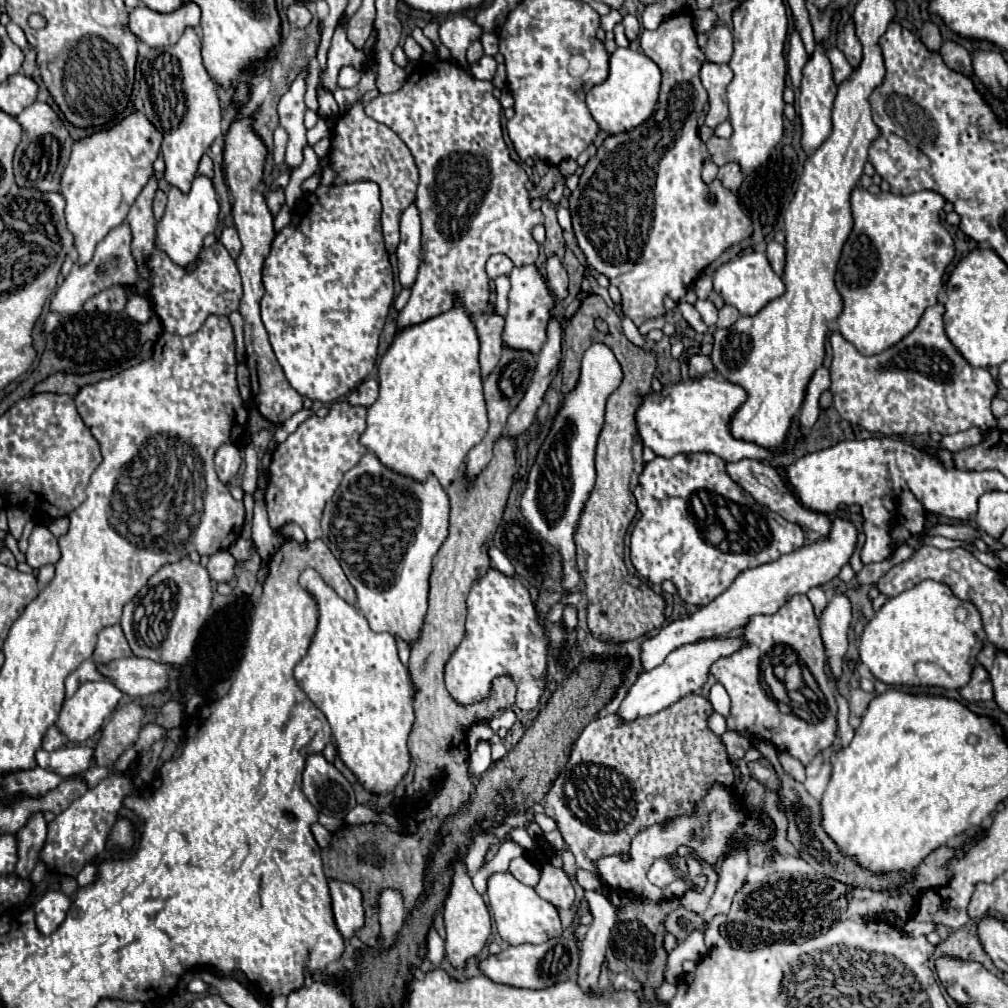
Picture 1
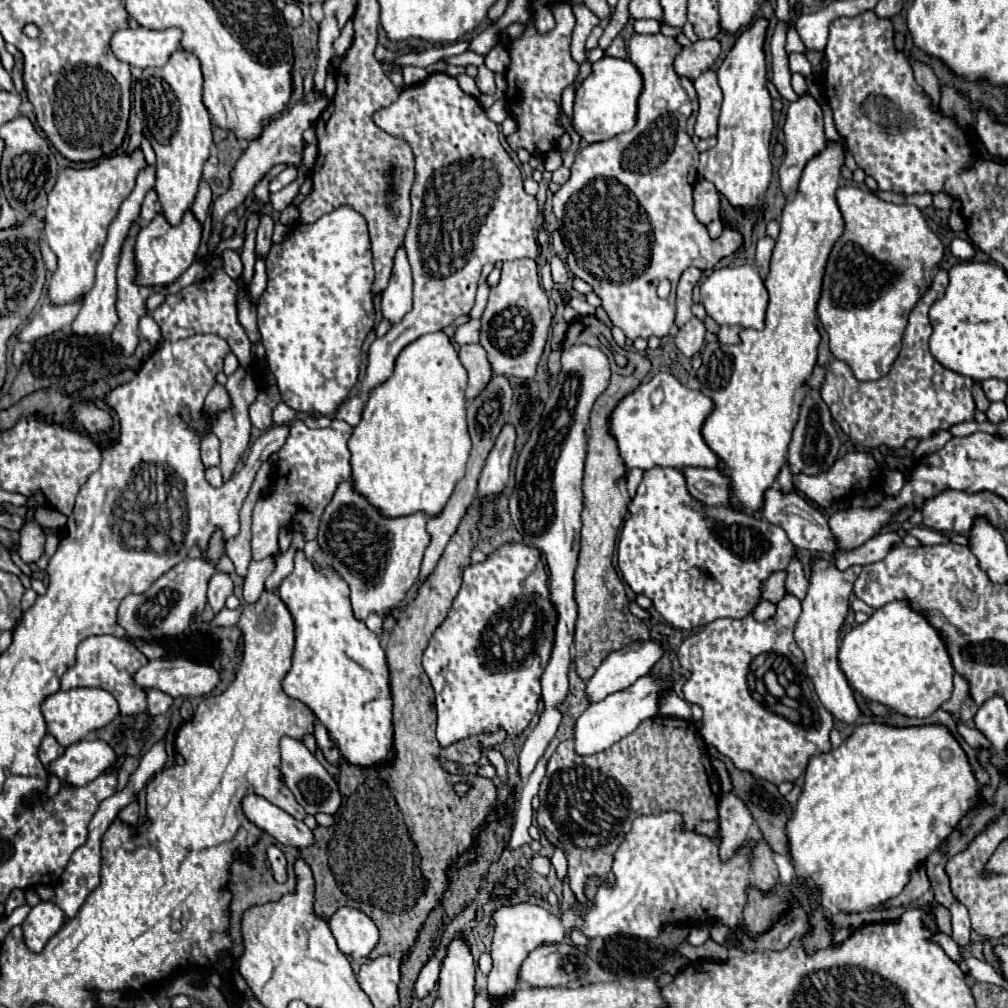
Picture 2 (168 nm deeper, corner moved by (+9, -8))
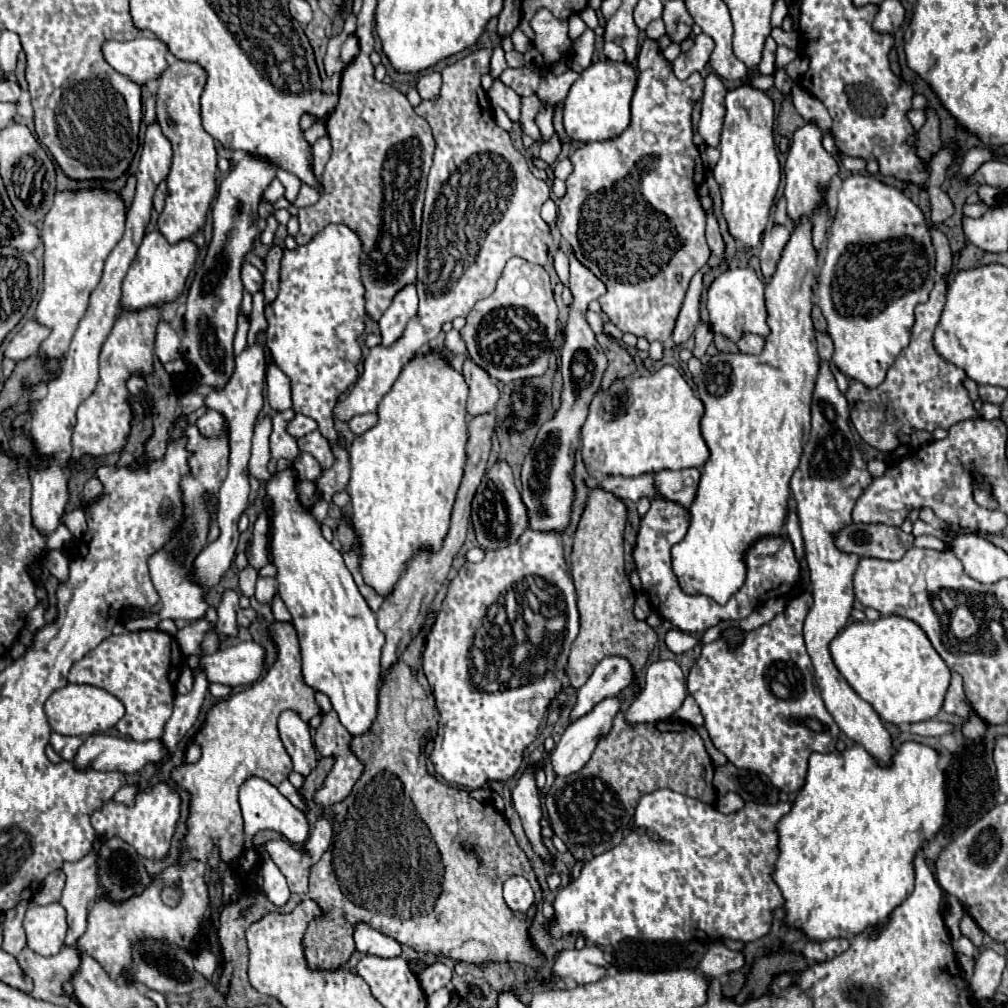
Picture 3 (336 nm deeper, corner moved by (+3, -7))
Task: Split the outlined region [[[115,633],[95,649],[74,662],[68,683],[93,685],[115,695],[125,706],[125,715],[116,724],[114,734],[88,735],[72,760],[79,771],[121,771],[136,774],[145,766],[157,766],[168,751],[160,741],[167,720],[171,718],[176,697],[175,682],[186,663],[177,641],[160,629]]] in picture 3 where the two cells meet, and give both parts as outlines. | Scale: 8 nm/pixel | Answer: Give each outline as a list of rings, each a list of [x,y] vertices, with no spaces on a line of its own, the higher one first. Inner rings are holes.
[[[160,629],[115,633],[74,662],[68,683],[93,685],[115,695],[125,706],[125,715],[116,724],[117,735],[138,742],[163,736],[176,697],[175,682],[186,663],[177,641]]]
[[[111,732],[104,734],[88,735],[72,760],[73,766],[79,771],[121,771],[123,774],[136,774],[143,770],[145,766],[157,766],[162,757],[167,756],[168,751],[162,745],[160,738],[152,741],[138,742],[126,736],[114,734]]]

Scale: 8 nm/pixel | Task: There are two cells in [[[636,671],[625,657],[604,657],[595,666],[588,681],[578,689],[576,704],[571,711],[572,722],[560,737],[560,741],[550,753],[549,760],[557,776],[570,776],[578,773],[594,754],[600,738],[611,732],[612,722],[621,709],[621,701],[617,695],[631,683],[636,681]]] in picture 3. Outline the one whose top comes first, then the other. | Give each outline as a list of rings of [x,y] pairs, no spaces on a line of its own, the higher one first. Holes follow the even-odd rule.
[[[604,657],[595,666],[588,681],[578,689],[576,704],[571,711],[571,719],[579,720],[579,717],[592,711],[595,704],[603,699],[616,697],[629,684],[635,683],[636,677],[633,665],[625,657]]]
[[[609,697],[603,699],[589,713],[579,717],[579,720],[572,720],[560,737],[560,741],[550,753],[549,760],[553,766],[554,773],[557,776],[570,776],[572,773],[578,773],[588,763],[594,754],[596,746],[599,744],[600,738],[611,732],[612,722],[621,709],[621,701],[618,697]]]

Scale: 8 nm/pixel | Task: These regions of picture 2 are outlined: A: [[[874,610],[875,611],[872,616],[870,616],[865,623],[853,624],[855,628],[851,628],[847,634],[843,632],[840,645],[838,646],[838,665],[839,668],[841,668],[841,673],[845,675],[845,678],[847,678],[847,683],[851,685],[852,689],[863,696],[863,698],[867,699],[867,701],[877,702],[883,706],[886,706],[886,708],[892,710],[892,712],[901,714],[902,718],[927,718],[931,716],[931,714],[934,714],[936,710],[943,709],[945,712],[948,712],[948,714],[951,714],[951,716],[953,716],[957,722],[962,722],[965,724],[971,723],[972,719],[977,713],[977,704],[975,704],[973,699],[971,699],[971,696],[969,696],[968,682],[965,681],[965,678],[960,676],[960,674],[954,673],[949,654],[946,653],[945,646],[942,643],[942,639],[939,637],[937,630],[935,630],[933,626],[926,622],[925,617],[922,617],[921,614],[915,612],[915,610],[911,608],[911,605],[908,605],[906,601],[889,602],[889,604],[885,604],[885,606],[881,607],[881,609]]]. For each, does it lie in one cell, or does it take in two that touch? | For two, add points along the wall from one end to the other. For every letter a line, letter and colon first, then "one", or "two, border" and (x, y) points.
A: two, border (954, 673), (952, 675), (952, 691), (940, 708)

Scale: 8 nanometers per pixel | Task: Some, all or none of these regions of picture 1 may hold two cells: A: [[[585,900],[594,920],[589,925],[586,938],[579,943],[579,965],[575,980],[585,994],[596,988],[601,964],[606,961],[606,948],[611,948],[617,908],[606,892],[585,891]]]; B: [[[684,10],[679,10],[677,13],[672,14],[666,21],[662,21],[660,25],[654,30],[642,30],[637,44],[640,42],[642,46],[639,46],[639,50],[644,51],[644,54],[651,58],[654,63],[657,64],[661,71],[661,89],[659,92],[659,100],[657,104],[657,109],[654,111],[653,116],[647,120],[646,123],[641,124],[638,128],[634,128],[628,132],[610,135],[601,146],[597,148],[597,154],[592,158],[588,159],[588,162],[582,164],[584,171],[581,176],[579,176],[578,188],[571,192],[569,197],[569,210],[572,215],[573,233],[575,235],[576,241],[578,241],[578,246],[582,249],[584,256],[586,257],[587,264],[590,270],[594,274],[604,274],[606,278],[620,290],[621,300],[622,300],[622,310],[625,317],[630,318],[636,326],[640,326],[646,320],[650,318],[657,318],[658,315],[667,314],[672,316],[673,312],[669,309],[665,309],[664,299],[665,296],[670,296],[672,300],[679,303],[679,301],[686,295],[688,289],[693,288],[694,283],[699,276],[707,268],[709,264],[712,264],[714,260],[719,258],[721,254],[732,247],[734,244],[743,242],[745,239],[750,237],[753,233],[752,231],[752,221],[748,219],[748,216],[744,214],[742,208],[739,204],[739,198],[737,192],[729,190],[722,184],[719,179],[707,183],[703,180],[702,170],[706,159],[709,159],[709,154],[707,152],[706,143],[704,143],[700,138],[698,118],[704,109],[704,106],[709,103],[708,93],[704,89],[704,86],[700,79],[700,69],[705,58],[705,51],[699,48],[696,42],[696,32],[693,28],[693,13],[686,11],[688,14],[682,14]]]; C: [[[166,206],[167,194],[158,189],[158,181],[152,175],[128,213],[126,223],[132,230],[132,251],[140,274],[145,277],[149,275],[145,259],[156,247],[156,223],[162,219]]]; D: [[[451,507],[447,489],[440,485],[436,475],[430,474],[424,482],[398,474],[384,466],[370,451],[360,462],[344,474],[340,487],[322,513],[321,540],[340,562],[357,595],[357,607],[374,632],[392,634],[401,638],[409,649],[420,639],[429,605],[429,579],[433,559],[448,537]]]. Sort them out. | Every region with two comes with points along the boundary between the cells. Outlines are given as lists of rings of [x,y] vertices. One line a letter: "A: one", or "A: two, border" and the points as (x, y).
A: one
B: one
C: two, border (158, 189), (152, 201), (152, 212), (156, 221)
D: one

